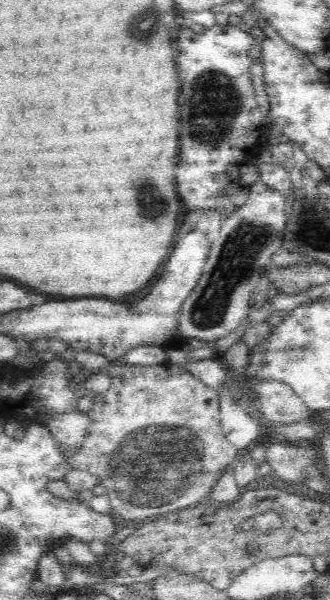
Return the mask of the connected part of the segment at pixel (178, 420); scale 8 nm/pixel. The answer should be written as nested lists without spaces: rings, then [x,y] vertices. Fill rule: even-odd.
[[[74,350],[74,357],[92,374],[103,373],[106,369],[112,384],[110,389],[93,398],[95,403],[87,413],[91,418],[90,430],[84,442],[76,450],[66,450],[56,443],[68,469],[90,470],[98,478],[98,484],[106,488],[105,495],[111,502],[111,514],[118,527],[141,526],[156,517],[208,500],[220,474],[233,466],[239,456],[222,430],[218,392],[171,363],[152,366],[126,365],[120,360],[108,363],[101,355],[78,350]]]

